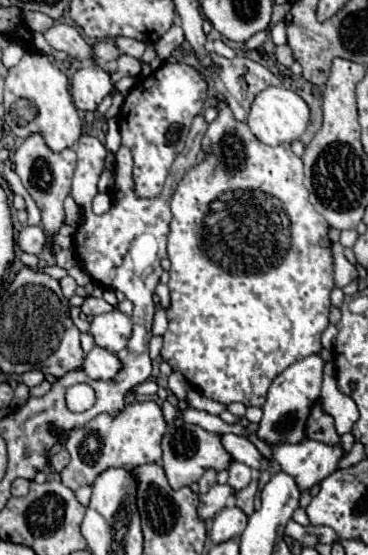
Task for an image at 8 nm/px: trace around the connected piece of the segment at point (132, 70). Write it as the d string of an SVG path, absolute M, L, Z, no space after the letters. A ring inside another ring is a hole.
M121 54L121 58L117 60L117 70L111 74L111 78L113 78L113 82L117 82L123 76L134 75L134 77L137 77L141 71L141 62L137 58Z

